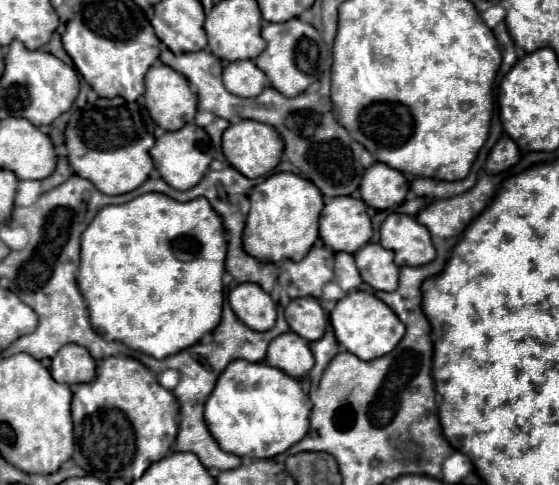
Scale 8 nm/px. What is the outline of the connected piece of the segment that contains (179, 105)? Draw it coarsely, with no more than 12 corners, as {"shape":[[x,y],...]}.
{"shape":[[166,64],[146,74],[144,106],[164,130],[196,116],[188,80]]}

